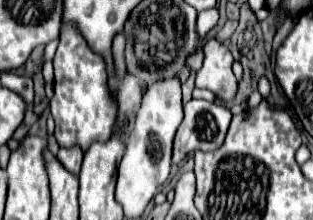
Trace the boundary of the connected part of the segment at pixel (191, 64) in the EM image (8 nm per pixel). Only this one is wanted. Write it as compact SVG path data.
M198 38L198 50L194 50L194 54L190 54L190 58L186 58L186 68L190 70L198 70L202 66L204 54L202 54L202 40Z

